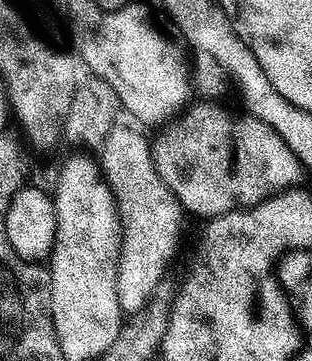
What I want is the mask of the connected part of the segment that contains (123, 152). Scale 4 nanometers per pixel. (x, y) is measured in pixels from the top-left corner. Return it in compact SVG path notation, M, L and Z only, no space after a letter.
M112 127L103 140L102 149L97 156L101 165L101 175L111 188L115 209L119 212L119 258L115 265L115 293L120 313L123 314L143 312L155 296L155 287L162 282L163 275L167 272L167 263L175 252L175 243L179 240L179 227L183 224L183 216L185 217L185 209L178 197L161 180L154 168L148 137L143 137L138 132L140 129L135 128Z

